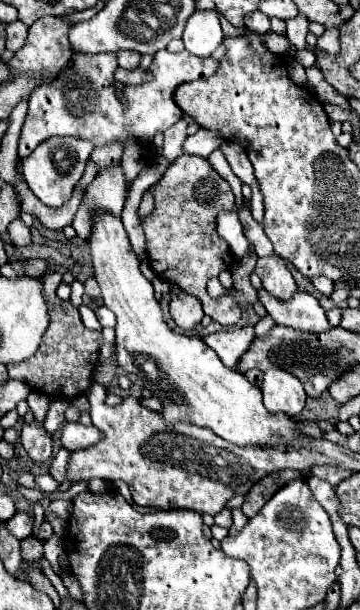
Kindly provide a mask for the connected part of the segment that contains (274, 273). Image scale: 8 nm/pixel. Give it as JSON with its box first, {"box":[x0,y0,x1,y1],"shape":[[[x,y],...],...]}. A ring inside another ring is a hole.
{"box":[255,254,297,300],"shape":[[[277,254],[259,258],[255,272],[261,276],[263,288],[279,300],[289,300],[291,294],[297,290],[295,280],[289,268],[285,266],[285,260],[279,258]]]}

